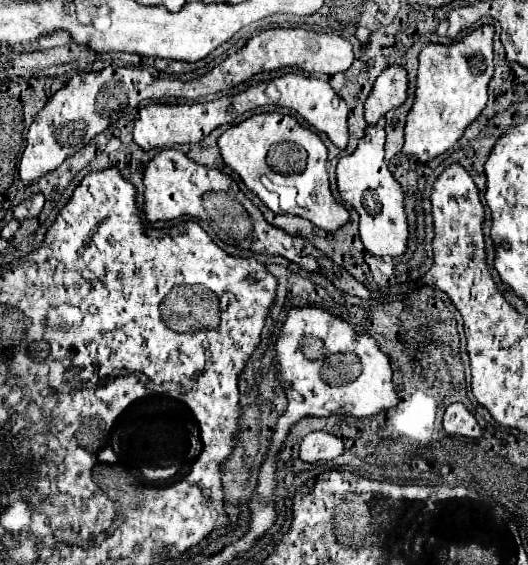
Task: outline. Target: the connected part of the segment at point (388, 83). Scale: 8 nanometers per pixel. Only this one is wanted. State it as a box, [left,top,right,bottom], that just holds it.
[365,64,407,124]

